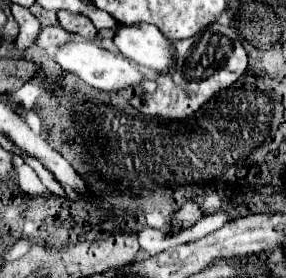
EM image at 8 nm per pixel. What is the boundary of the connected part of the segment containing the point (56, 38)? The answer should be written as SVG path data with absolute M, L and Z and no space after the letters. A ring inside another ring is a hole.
M45 27L37 37L37 45L41 49L51 51L63 43L69 43L71 39L73 39L73 35L69 31L63 31L63 27Z

